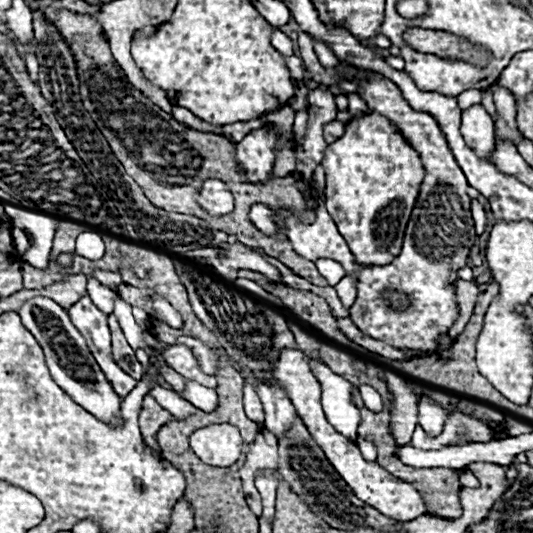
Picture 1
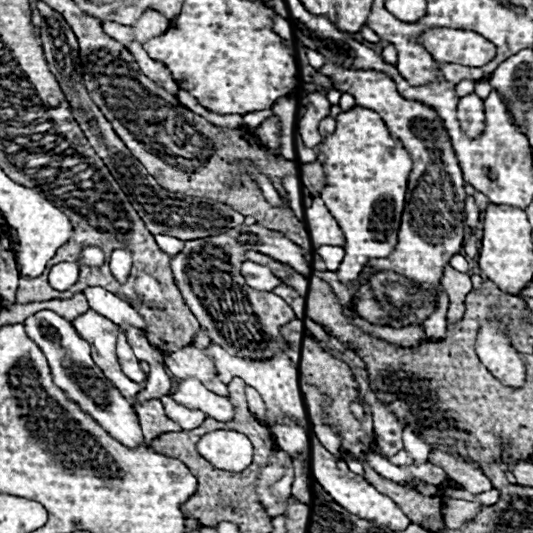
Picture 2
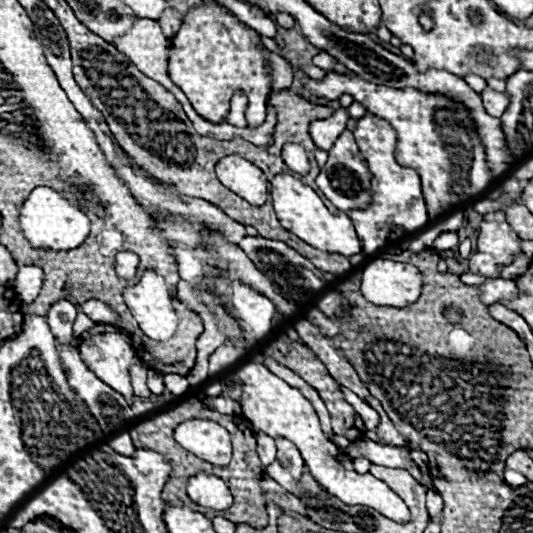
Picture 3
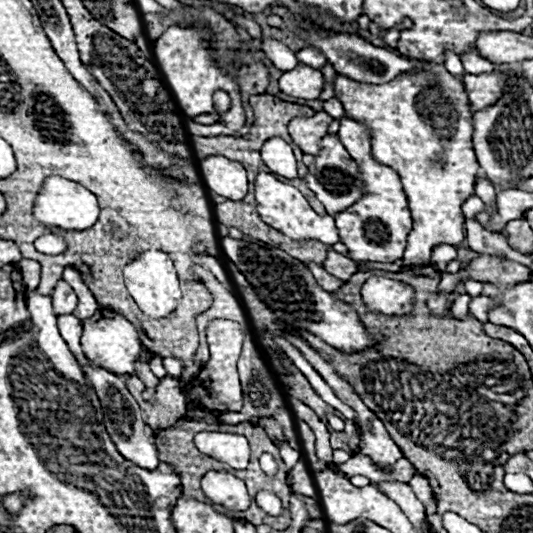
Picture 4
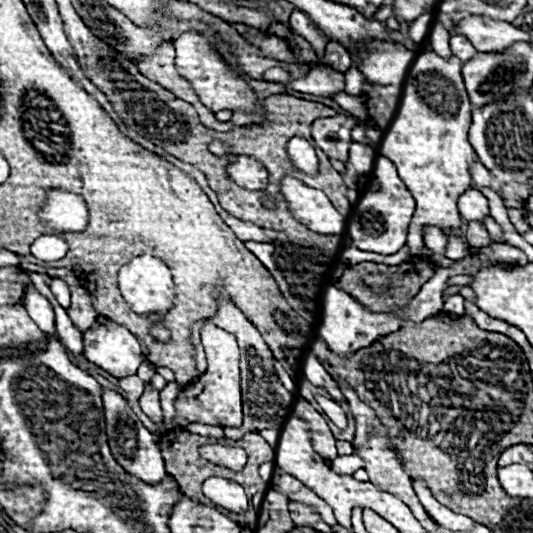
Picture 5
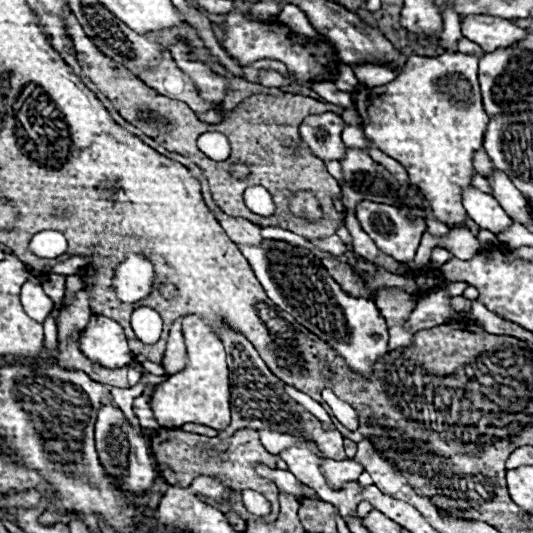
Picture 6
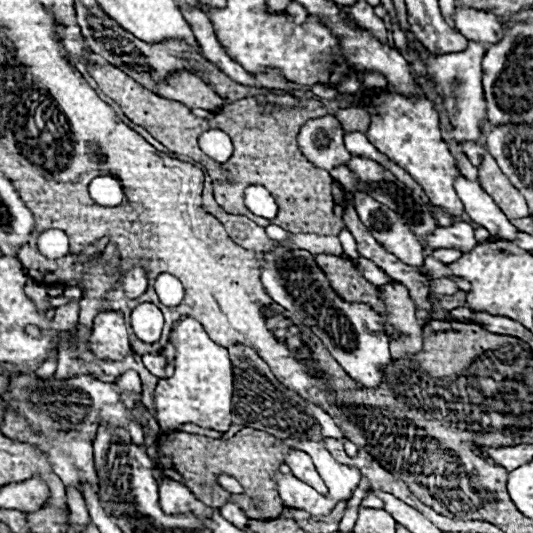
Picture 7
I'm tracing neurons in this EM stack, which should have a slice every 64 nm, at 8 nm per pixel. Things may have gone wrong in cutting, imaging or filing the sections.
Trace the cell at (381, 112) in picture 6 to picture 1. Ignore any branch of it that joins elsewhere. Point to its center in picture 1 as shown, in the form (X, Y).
(438, 239)

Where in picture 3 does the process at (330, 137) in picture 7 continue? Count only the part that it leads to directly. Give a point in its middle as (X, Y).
(325, 131)

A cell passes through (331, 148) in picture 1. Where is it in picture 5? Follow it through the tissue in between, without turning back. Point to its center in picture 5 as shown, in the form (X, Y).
(378, 220)

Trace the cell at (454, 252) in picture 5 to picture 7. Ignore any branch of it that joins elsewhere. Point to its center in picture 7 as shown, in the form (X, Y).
(461, 236)

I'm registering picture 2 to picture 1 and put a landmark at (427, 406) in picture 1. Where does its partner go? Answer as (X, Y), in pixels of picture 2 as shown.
(415, 420)

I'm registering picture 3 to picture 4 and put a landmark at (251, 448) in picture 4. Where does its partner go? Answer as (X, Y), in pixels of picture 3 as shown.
(230, 443)

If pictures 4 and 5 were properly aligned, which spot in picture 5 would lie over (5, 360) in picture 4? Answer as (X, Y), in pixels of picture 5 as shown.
(4, 365)

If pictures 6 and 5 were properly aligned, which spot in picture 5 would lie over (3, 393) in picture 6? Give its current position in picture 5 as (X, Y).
(10, 395)

